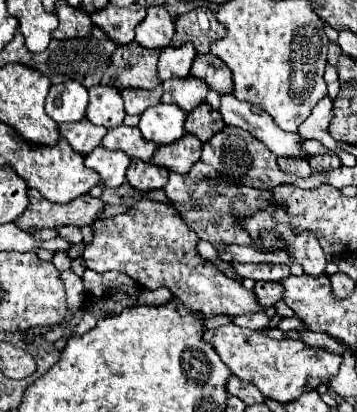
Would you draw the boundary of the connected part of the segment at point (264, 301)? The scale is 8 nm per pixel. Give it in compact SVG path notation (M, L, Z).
M264 281L264 283L256 283L252 289L256 301L266 309L276 305L282 299L282 287L280 283L272 283L272 281Z

